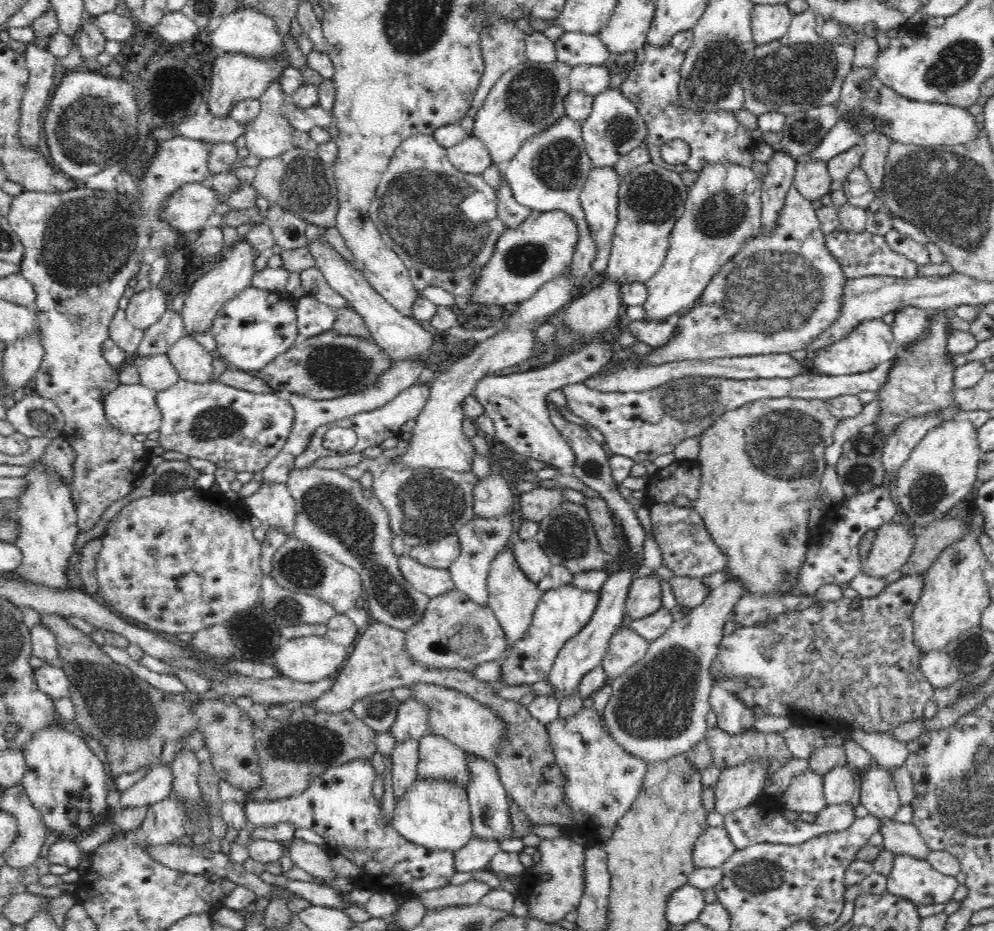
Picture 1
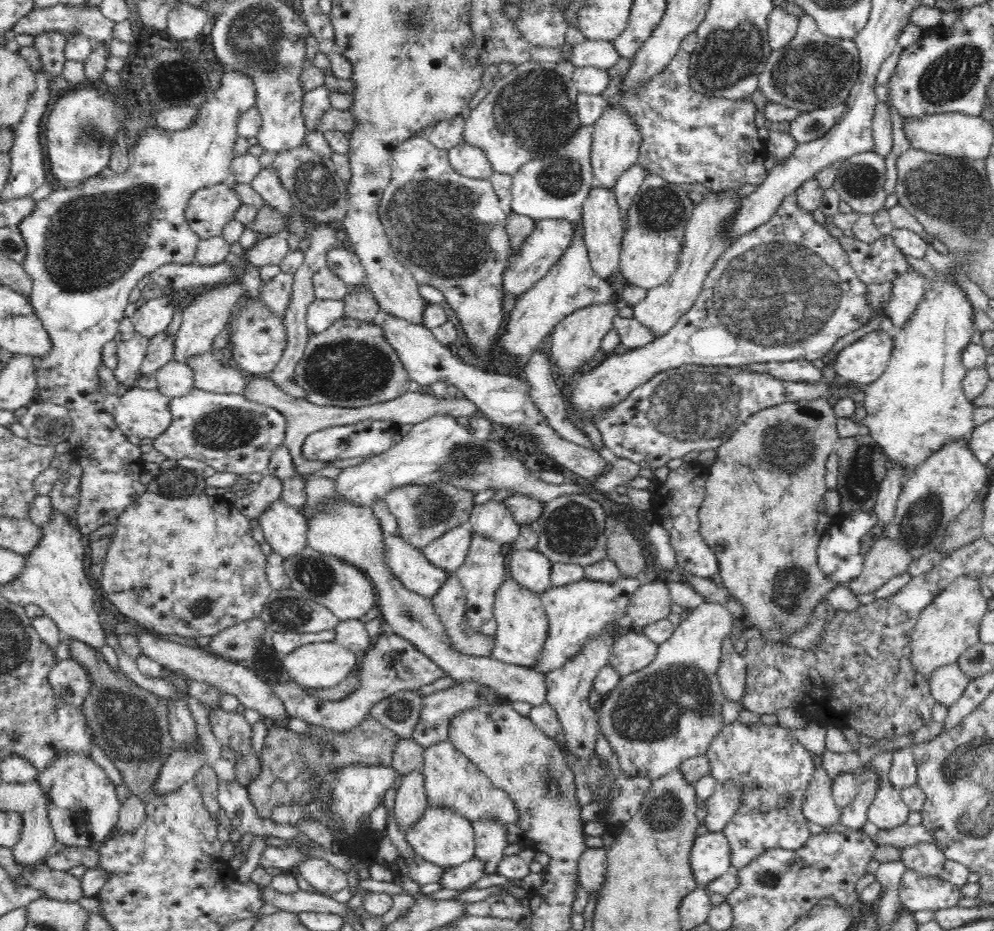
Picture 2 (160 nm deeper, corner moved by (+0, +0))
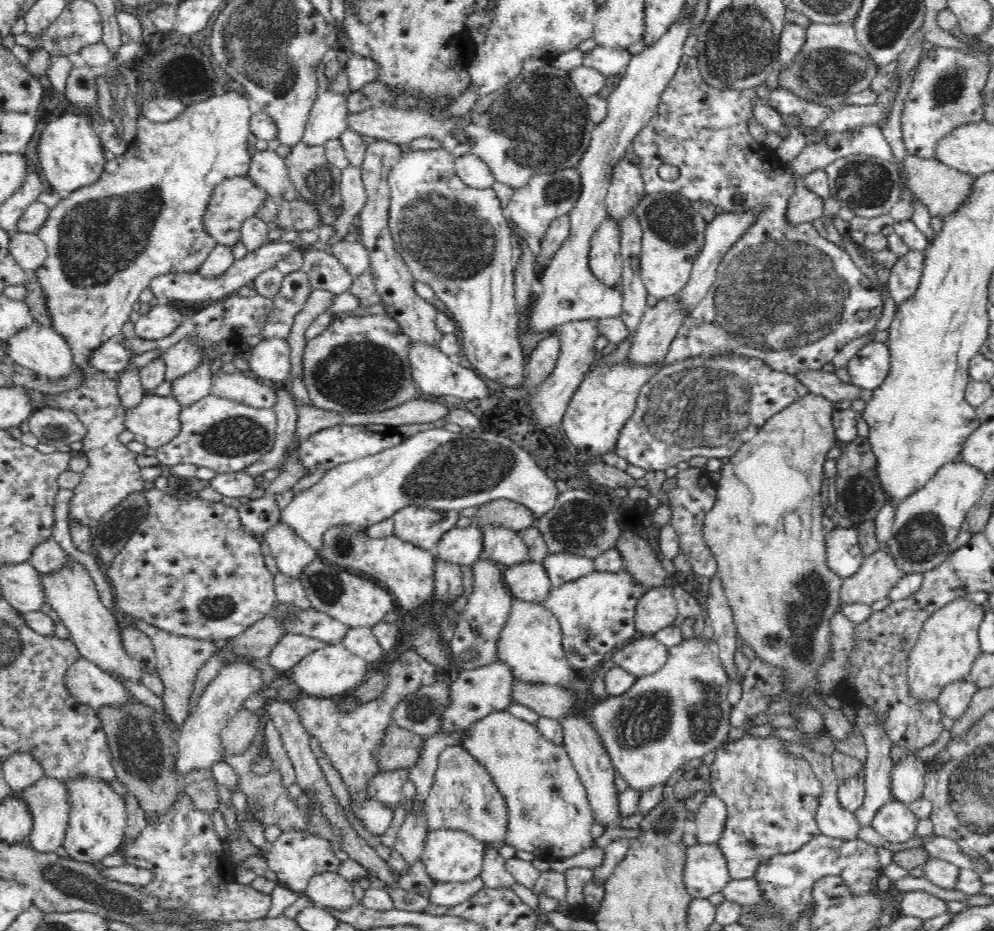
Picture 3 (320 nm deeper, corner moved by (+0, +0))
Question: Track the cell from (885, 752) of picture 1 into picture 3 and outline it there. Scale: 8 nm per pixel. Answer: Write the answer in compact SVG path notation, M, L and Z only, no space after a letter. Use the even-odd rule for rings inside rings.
M914 754L894 762L891 772L891 794L893 799L910 805L915 800L922 799L925 782L925 763Z

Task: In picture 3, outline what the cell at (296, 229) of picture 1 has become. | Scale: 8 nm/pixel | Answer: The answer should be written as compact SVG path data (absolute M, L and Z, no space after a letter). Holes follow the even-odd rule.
M275 150L256 151L251 156L248 176L270 197L282 197L286 201L300 198L300 193L290 180L284 159Z

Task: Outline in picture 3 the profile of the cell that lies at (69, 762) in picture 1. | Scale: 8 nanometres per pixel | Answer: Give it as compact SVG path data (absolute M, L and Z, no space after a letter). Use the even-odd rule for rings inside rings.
M70 778L64 780L70 800L73 803L70 827L63 843L70 858L82 863L102 863L106 856L120 852L125 845L127 811L125 798L118 796L114 789L101 778Z

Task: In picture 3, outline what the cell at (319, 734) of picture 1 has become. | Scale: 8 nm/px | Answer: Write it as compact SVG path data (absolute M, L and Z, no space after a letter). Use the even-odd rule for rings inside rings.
M394 723L388 724L382 746L376 754L382 771L409 769L418 762L425 738Z

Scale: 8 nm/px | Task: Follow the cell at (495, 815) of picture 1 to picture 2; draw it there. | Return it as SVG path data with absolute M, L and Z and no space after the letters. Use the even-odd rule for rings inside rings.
M492 818L472 824L475 833L475 856L482 859L486 875L496 875L498 864L505 856L504 849L509 845L506 825L494 823Z

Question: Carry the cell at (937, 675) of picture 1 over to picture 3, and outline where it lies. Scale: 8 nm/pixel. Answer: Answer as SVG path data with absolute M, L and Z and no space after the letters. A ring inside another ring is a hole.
M969 679L948 684L936 700L941 708L941 714L952 718L954 721L962 718L964 712L968 710L968 706L972 702L972 696L977 689L977 684Z

